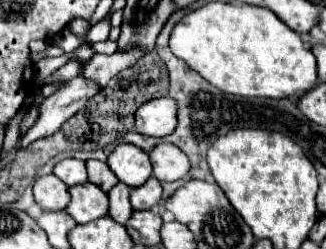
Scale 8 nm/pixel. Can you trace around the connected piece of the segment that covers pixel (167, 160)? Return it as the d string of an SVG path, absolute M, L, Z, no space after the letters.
M160 142L150 152L150 160L152 160L154 174L160 182L182 180L190 170L188 156L180 148L176 148L174 144L168 144L168 142Z

